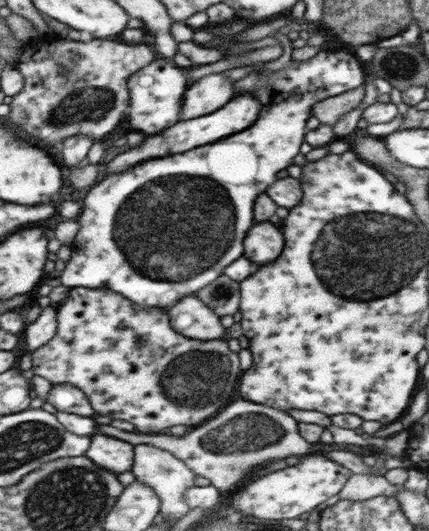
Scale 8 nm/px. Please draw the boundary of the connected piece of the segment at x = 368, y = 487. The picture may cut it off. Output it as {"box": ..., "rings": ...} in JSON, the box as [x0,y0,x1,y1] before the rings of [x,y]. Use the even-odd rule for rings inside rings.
{"box":[338,473,397,501],"rings":[[[352,473],[341,487],[338,498],[360,501],[379,495],[393,497],[395,492],[397,492],[397,487],[393,486],[381,475]]]}

